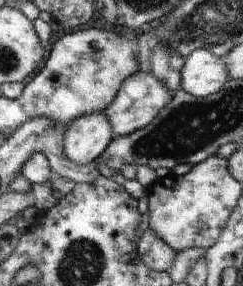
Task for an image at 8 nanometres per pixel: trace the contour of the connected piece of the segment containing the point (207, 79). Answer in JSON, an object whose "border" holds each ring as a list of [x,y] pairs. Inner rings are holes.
{"border":[[[205,49],[190,52],[183,60],[179,73],[180,89],[196,99],[204,99],[219,92],[227,80],[221,60]]]}

